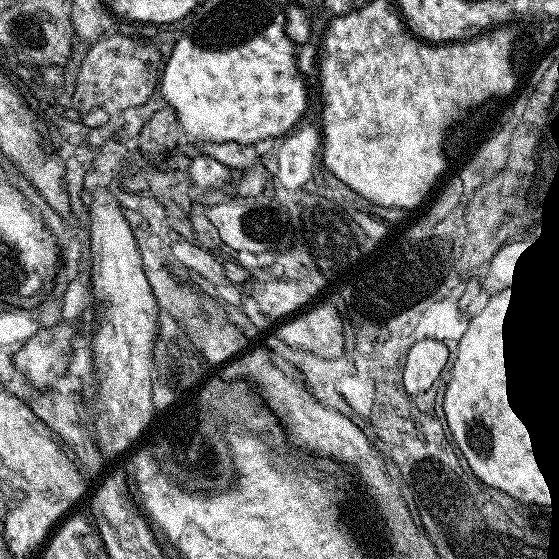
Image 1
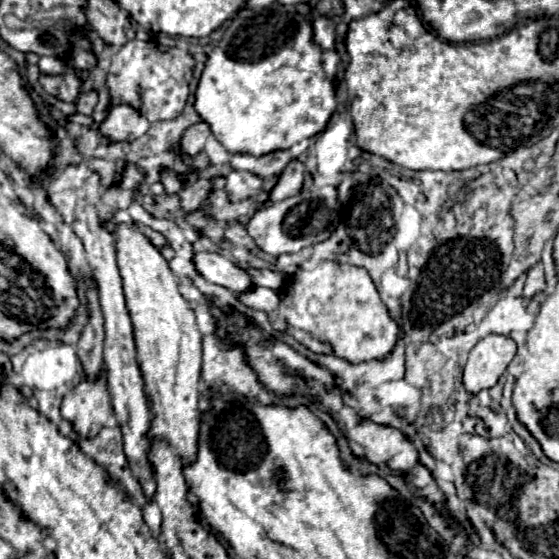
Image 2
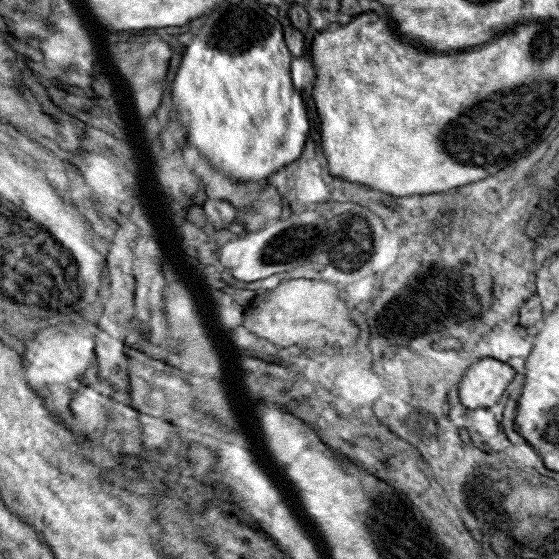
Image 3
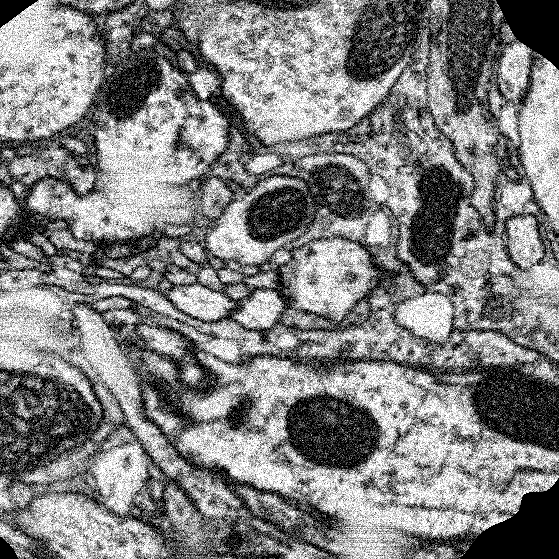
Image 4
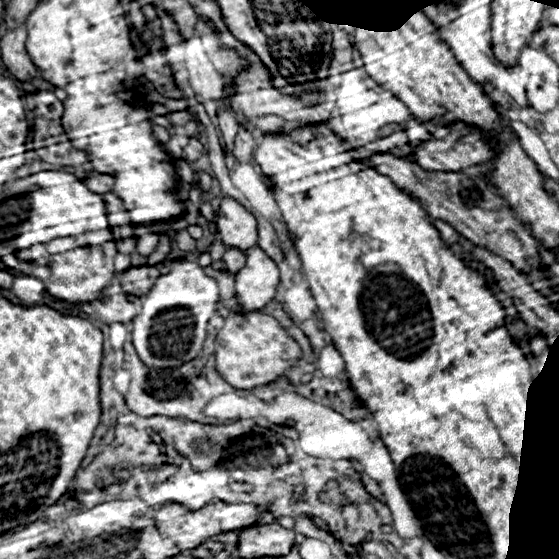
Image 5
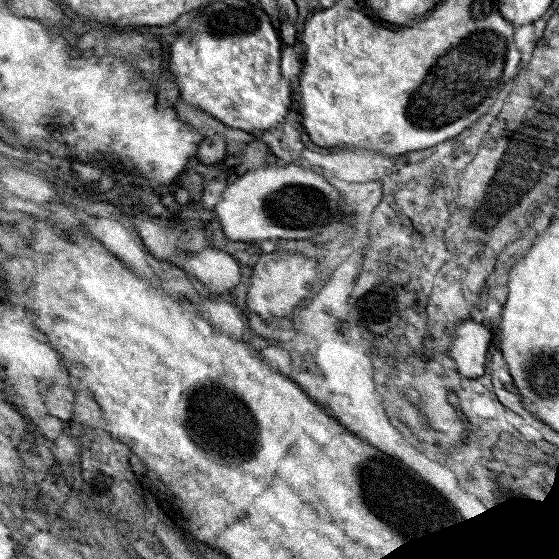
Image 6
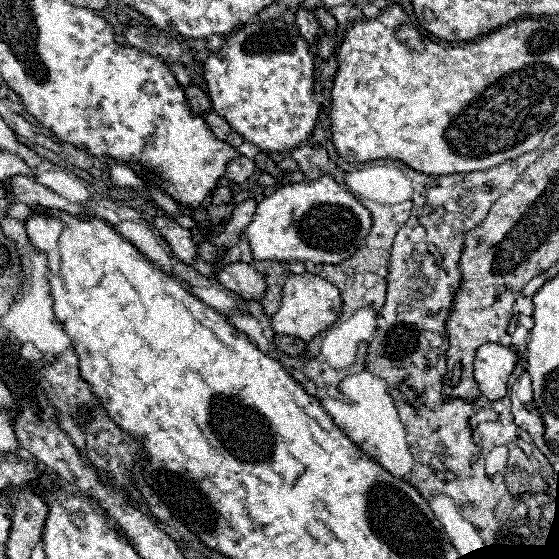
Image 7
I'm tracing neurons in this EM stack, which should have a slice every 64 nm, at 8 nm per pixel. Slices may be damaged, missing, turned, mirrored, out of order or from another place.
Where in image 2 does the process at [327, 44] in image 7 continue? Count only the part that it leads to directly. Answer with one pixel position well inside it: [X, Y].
[325, 29]

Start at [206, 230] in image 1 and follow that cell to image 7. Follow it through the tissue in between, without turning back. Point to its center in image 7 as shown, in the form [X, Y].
[222, 195]

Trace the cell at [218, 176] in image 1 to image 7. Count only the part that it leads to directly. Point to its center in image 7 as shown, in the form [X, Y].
[240, 170]

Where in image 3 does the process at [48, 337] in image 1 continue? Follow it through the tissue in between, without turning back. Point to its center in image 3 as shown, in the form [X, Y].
[91, 407]

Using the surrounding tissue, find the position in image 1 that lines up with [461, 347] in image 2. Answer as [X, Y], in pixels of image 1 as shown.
[398, 350]

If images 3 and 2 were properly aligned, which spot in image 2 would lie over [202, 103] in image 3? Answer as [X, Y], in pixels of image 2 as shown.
[224, 102]

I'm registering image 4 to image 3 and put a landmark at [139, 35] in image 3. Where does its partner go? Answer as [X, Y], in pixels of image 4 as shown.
[52, 141]

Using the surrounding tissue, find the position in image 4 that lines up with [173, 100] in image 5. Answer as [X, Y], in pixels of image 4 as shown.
[49, 269]

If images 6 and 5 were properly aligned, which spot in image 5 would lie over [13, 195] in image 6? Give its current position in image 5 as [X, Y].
[214, 62]

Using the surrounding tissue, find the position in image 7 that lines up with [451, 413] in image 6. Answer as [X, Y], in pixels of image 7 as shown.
[467, 437]

